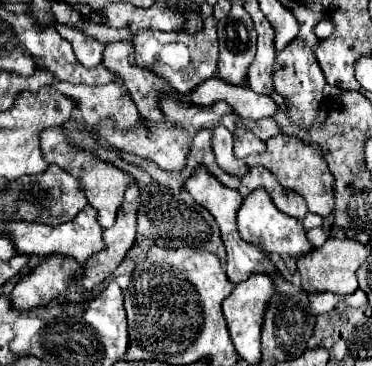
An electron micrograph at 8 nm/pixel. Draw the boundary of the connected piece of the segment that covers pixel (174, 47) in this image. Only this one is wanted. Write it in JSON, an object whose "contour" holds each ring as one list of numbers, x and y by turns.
{"contour":[[211,16,205,20,203,31,197,34,184,31,139,30,135,32,135,38,133,38,137,64,141,68,151,70,159,78,165,78,175,92,189,94,195,86,199,86,201,82,205,82,215,74,219,59,219,43,215,26,217,22]]}

